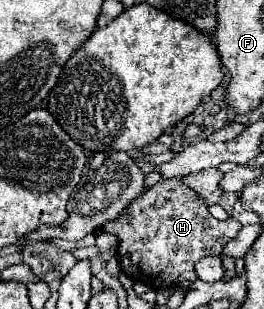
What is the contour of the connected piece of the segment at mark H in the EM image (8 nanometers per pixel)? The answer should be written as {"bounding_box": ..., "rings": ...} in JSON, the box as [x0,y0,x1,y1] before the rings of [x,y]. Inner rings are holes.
{"bounding_box":[105,179,241,289],"rings":[[[171,179],[171,181],[159,181],[155,183],[145,195],[141,195],[137,201],[131,203],[131,215],[127,219],[115,219],[105,225],[107,233],[115,233],[119,237],[119,263],[121,271],[129,275],[133,281],[143,281],[151,289],[165,289],[165,287],[177,287],[181,281],[197,281],[195,275],[195,263],[201,257],[207,255],[219,255],[223,245],[231,241],[239,233],[241,225],[235,219],[219,221],[211,217],[207,211],[205,201],[189,187],[183,185],[181,179]]]}

